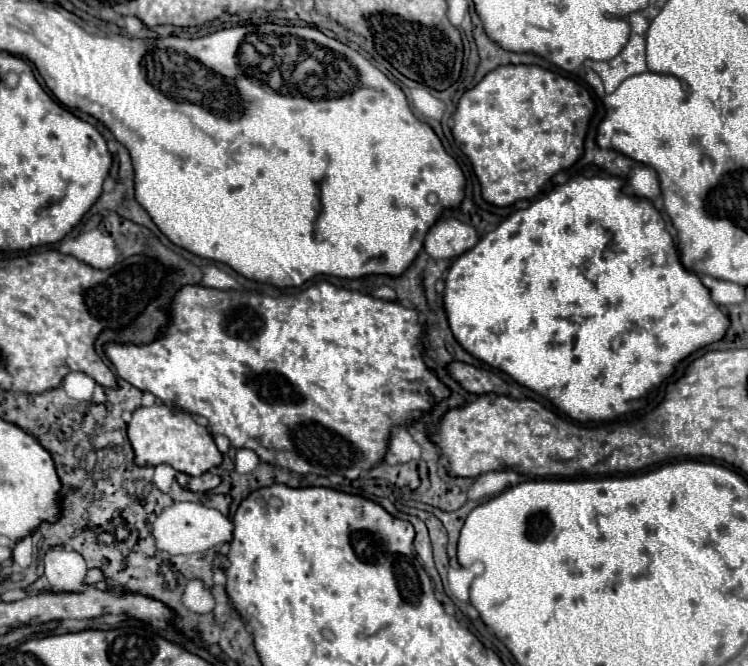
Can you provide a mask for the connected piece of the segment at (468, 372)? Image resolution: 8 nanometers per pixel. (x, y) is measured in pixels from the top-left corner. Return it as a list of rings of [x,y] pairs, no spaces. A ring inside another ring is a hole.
[[[453,361],[453,363],[447,365],[447,371],[469,393],[475,393],[475,395],[503,393],[501,391],[503,381],[495,373],[491,373],[487,369],[479,369],[479,367],[461,363],[461,361]]]

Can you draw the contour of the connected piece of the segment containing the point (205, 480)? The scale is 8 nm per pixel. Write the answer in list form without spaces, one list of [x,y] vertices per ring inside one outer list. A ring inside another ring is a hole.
[[[177,473],[177,481],[181,487],[189,489],[189,491],[209,491],[209,489],[215,489],[219,483],[221,483],[221,477],[219,475],[213,475],[213,473],[203,473],[199,477],[191,477],[187,473]]]

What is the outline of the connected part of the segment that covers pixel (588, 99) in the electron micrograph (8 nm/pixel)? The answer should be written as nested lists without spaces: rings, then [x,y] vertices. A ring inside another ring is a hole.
[[[501,65],[461,95],[453,113],[455,125],[451,133],[455,145],[473,165],[483,199],[491,205],[507,207],[519,199],[533,199],[555,173],[571,167],[583,155],[583,139],[595,110],[596,102],[590,92],[573,79],[537,65]]]

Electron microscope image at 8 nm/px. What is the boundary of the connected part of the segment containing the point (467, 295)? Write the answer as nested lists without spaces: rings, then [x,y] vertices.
[[[581,175],[569,179],[563,185],[557,185],[547,195],[535,199],[527,209],[515,211],[511,217],[507,217],[497,229],[481,237],[471,251],[459,255],[449,267],[445,279],[445,291],[443,291],[443,307],[447,313],[449,329],[467,353],[511,375],[519,385],[525,385],[531,391],[547,397],[559,411],[583,423],[607,421],[631,413],[635,409],[635,403],[647,397],[653,389],[657,389],[663,383],[663,379],[673,373],[677,363],[681,363],[693,351],[719,341],[729,327],[729,317],[713,303],[709,289],[699,281],[695,273],[689,273],[681,265],[675,243],[667,233],[665,221],[661,219],[653,203],[647,199],[637,201],[631,195],[625,195],[621,187],[623,187],[621,177],[581,177]]]

